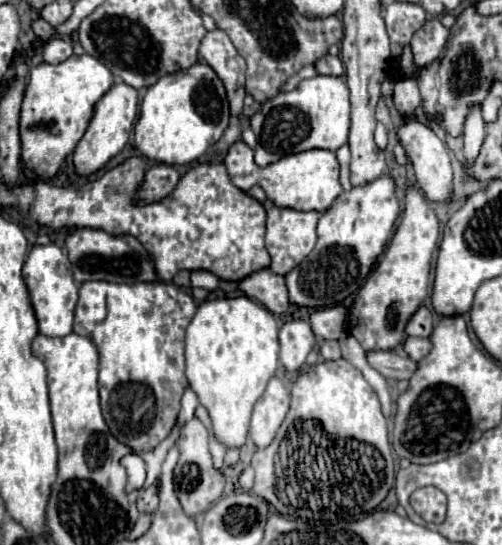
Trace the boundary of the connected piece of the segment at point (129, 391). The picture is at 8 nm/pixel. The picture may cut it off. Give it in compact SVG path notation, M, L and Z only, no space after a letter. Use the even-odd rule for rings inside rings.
M89 281L79 287L79 301L75 307L75 325L73 331L77 335L89 337L99 351L99 393L101 393L101 409L103 417L111 429L111 433L125 445L129 445L135 453L151 451L163 441L171 427L177 421L177 413L181 407L181 395L187 389L185 377L185 327L189 319L193 319L197 311L195 299L179 289L173 283L105 283L105 281Z

